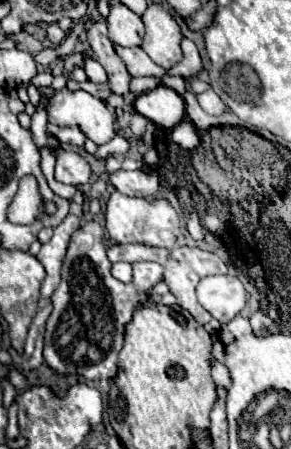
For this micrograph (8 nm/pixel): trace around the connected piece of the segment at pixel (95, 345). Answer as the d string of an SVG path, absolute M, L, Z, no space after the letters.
M96 221L84 223L70 239L62 265L62 283L52 295L54 309L46 321L44 361L56 375L70 375L84 381L114 379L122 337L138 305L150 299L150 287L162 281L162 265L138 263L130 283L112 277L112 263L106 257L102 227Z

